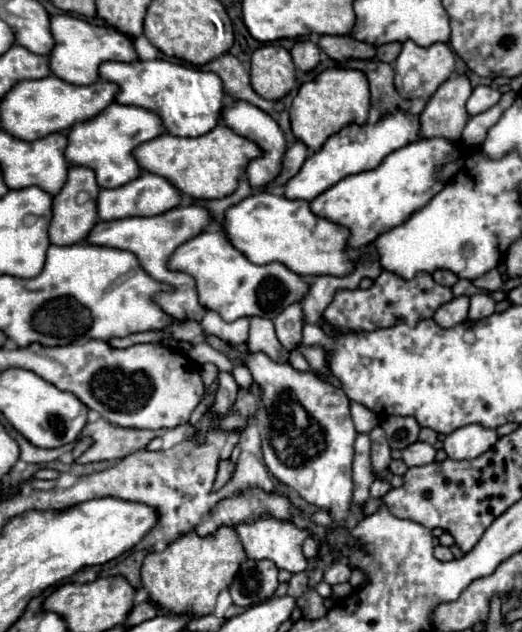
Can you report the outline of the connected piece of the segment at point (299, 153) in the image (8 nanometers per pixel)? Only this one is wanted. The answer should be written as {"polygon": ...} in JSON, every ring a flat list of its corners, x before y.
{"polygon":[[296,141,296,143,286,151,286,155,284,155,284,165,282,165,282,173,280,173,278,179,268,187,268,191,284,187,284,185,300,171,300,167,304,165,306,157,308,157,308,147,306,147,302,141]]}

